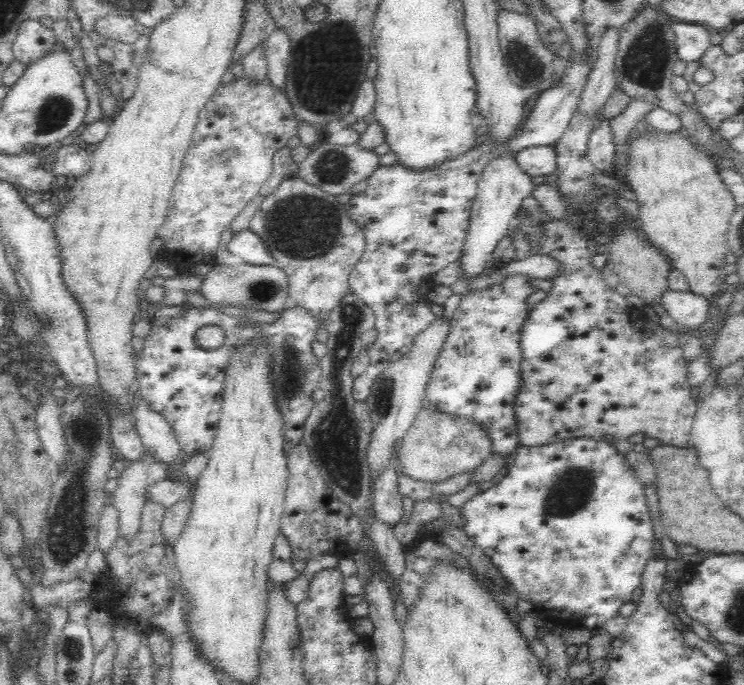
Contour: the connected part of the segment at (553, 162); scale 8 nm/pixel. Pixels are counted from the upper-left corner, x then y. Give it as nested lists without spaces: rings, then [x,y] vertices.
[[[530,145],[516,154],[516,161],[530,176],[554,175],[557,170],[557,154],[553,145]]]

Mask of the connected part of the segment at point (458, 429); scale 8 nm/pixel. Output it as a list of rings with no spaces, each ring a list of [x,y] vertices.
[[[421,406],[397,448],[399,472],[417,480],[436,482],[466,470],[476,470],[493,454],[490,431],[474,419]]]

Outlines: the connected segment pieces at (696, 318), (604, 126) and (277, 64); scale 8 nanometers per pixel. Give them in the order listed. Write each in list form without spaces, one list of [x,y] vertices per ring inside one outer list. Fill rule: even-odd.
[[[668,291],[662,296],[668,314],[685,330],[698,330],[710,316],[711,301],[692,292]]]
[[[602,119],[588,140],[588,158],[594,168],[599,170],[612,168],[616,146],[616,135],[611,120]]]
[[[275,27],[263,44],[268,65],[267,77],[274,87],[282,89],[291,52],[289,33],[284,28]]]

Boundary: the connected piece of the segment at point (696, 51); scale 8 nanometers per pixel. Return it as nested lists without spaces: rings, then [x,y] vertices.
[[[678,21],[673,27],[677,34],[680,61],[696,62],[709,50],[711,31],[704,24]]]

